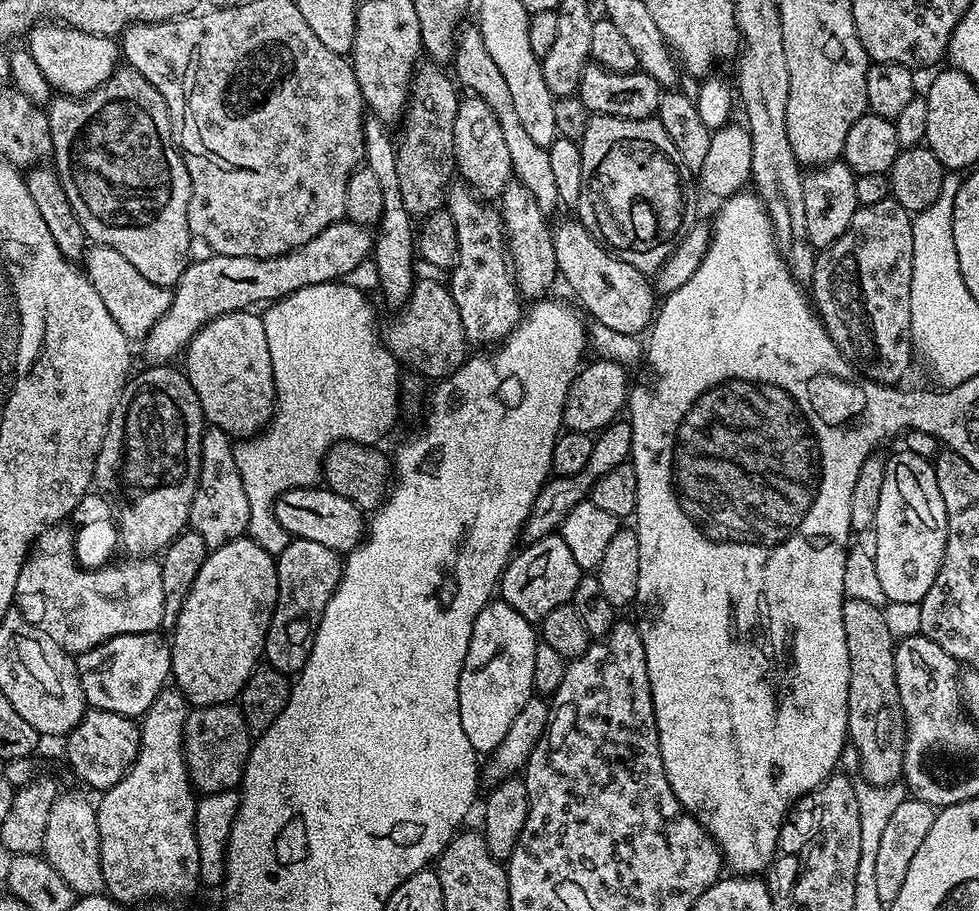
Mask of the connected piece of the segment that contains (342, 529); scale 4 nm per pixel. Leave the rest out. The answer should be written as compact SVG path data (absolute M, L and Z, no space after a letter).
M313 486L310 488L291 488L286 490L274 502L274 511L282 530L286 530L289 537L298 540L309 540L318 542L321 546L326 546L334 550L337 554L347 554L365 539L366 536L366 516L357 504L342 498L342 494L334 494L326 486Z

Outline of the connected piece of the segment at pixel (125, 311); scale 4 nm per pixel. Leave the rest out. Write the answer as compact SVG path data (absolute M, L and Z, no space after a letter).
M97 244L87 249L82 260L82 268L89 280L91 280L94 290L98 290L98 298L102 298L106 310L110 310L110 318L118 322L118 330L128 336L129 341L140 342L147 336L149 330L154 326L158 318L170 310L172 301L172 288L163 288L138 274L118 250L114 250L105 244Z

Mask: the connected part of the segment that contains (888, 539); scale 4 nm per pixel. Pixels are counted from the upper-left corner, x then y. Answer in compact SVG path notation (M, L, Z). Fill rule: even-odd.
M896 452L887 457L875 532L874 555L886 600L901 606L919 604L926 590L934 586L934 578L942 566L948 523L946 502L942 502L942 494L938 490L936 469L918 453Z

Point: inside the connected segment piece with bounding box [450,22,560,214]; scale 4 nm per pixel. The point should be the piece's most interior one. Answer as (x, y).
(530, 161)

